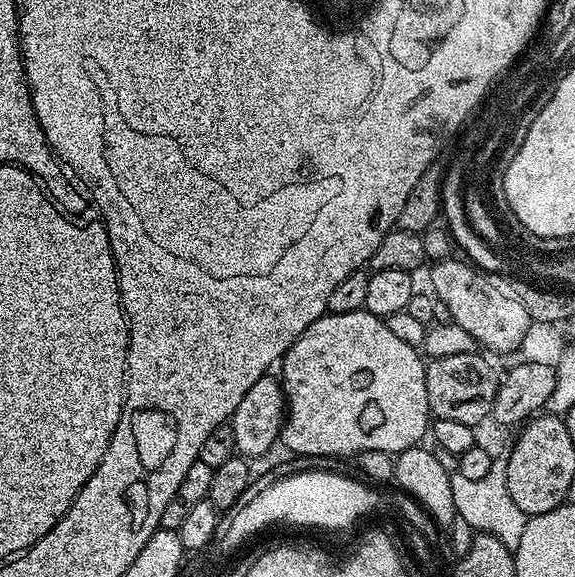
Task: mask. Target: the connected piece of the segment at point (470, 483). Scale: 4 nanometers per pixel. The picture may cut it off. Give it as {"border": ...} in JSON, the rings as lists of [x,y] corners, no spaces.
{"border":[[[507,449],[499,452],[496,450],[491,461],[490,472],[485,475],[485,478],[468,479],[457,471],[452,474],[450,483],[456,516],[473,527],[472,530],[492,534],[500,538],[507,548],[514,549],[521,541],[528,516],[510,498],[507,475],[510,453],[510,450]]]}

